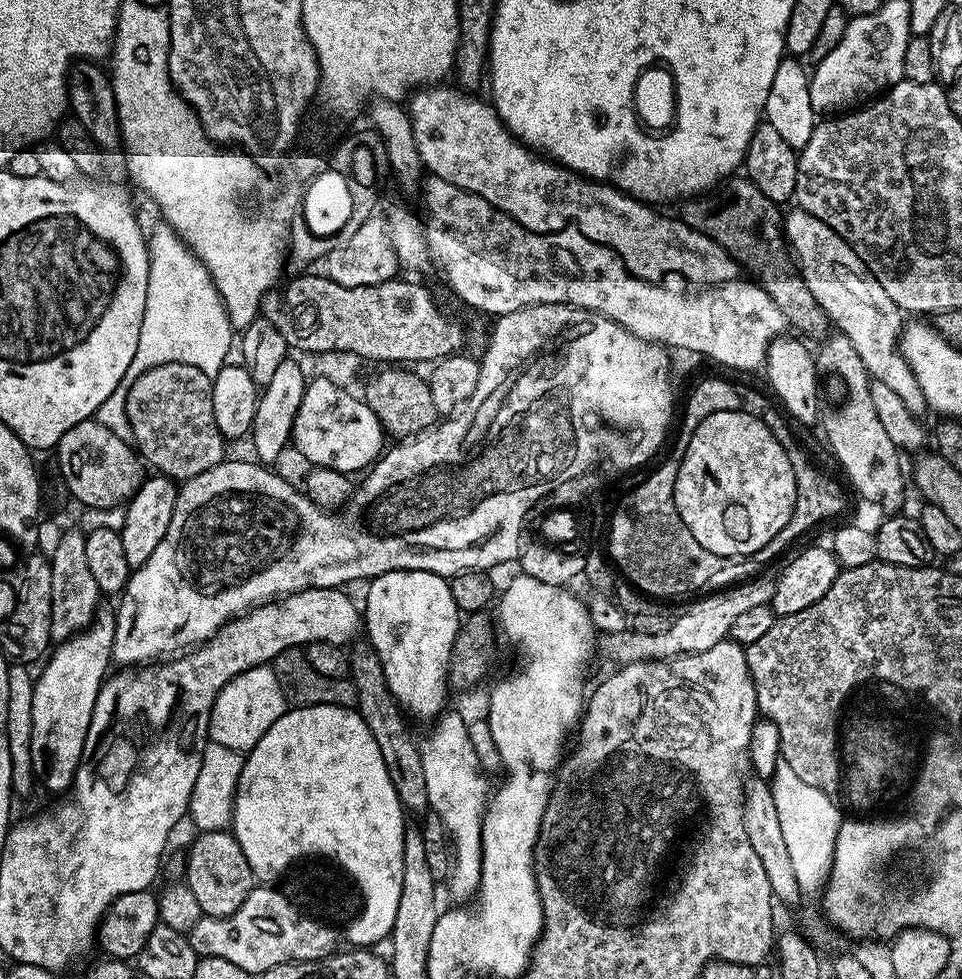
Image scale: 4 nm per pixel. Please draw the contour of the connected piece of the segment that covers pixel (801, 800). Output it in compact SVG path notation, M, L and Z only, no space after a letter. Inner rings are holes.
M784 759L776 764L776 773L770 777L770 787L774 798L774 810L778 810L778 826L782 826L782 839L794 869L794 876L802 886L816 886L831 875L834 865L832 852L836 849L836 836L840 832L842 815L836 809L833 797L802 782Z

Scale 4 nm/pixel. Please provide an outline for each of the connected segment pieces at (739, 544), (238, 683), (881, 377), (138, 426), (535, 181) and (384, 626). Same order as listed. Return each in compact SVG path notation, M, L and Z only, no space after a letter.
M719 412L718 414L710 414L710 418L706 418L694 430L694 434L690 438L690 442L686 446L686 454L680 463L678 470L678 478L674 482L674 502L678 514L682 518L682 522L690 530L690 534L694 534L694 538L698 542L698 546L702 546L706 550L710 550L710 554L718 554L719 556L753 556L758 550L762 550L762 546L772 544L775 536L787 526L793 523L796 516L796 505L798 497L796 497L796 479L798 473L795 468L790 466L790 458L786 458L786 450L778 442L778 438L774 438L772 431L768 429L767 423L761 417L752 416L749 412Z
M261 666L246 670L226 682L214 702L208 723L211 743L230 746L230 750L247 754L256 745L258 738L262 738L262 734L266 734L266 730L270 730L270 726L274 726L274 722L282 718L284 711L286 701L282 686L278 686L278 678L272 667Z
M793 210L789 216L785 215L782 220L782 235L794 257L795 267L798 269L800 277L806 282L810 294L814 294L814 302L822 306L822 310L827 314L829 321L834 325L835 331L843 333L854 345L854 350L858 350L858 358L862 358L862 366L866 366L869 377L873 381L890 386L902 402L906 402L906 410L913 414L920 414L925 411L924 395L910 370L910 366L905 362L903 354L900 352L900 334L906 323L899 306L890 299L890 294L882 290L882 286L870 274L870 270L858 258L858 254L848 243L846 243L826 222L814 218L808 212Z
M170 362L157 368L146 370L142 378L134 382L130 394L126 398L126 418L132 431L131 439L138 449L145 465L153 464L155 471L162 476L170 476L177 482L194 478L198 474L206 474L214 466L226 459L226 441L218 430L218 422L214 422L214 394L212 393L213 377L202 374L198 366L190 366L182 362Z
M424 86L419 90L413 91L410 96L412 100L412 108L410 107L410 115L412 118L412 130L414 132L414 142L418 142L418 154L422 158L425 169L431 175L442 178L446 182L450 182L454 186L458 186L462 190L472 192L476 196L481 196L490 202L490 206L494 206L497 212L502 212L514 222L518 222L526 230L531 232L560 232L564 228L577 228L582 235L590 238L594 242L598 242L602 246L606 246L611 252L615 252L620 257L620 261L626 265L632 275L637 276L639 280L650 280L653 282L663 281L664 276L668 276L673 272L676 276L681 276L684 280L689 280L692 286L711 286L714 284L724 284L728 280L735 280L741 275L742 269L737 264L736 259L722 246L718 246L718 242L714 242L710 238L706 238L706 234L702 234L698 230L694 230L690 226L686 226L684 221L679 218L671 220L668 216L663 216L663 211L657 210L655 207L649 206L641 201L635 200L632 196L627 196L624 192L620 192L617 188L613 188L603 182L593 182L580 175L579 172L572 172L569 168L564 168L561 164L557 164L555 160L545 158L541 153L534 152L532 149L521 144L519 140L513 136L512 132L500 120L500 115L496 109L492 107L487 99L479 100L479 95L469 94L459 87L440 88L444 86Z
M394 570L381 576L373 576L367 588L364 604L362 600L362 624L366 629L367 643L372 645L382 662L390 694L411 717L414 715L420 720L435 721L445 711L444 699L450 695L448 663L462 619L454 602L454 594L450 594L449 581L426 570Z

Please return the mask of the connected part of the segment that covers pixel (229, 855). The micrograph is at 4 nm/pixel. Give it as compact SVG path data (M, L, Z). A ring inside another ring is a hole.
M231 831L200 832L197 837L188 848L188 865L184 868L188 888L194 890L194 899L203 915L234 914L258 884L256 875L250 870L250 862L246 862L246 854L242 854L242 846L238 846Z

